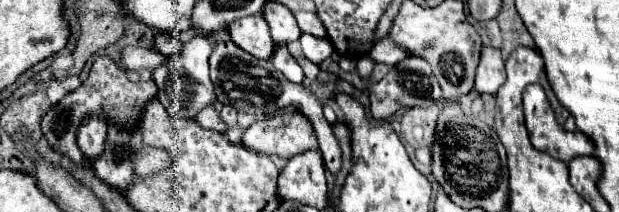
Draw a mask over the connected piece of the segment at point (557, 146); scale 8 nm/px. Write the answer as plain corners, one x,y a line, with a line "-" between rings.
528,85
528,89
524,91
524,115
526,115
526,129
530,135
530,141
536,149
550,153
552,157
562,159
566,163
578,155
592,155
592,143
580,131
566,131
556,121
552,105
550,105
550,101
540,85

